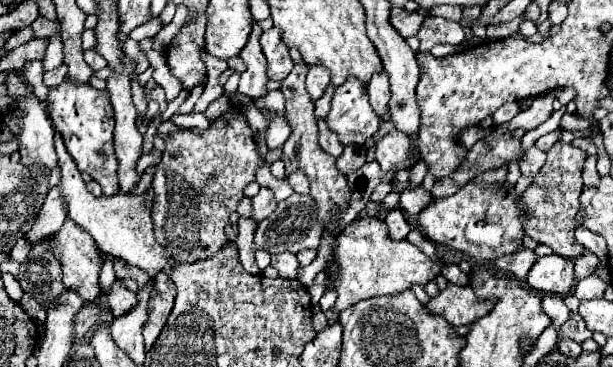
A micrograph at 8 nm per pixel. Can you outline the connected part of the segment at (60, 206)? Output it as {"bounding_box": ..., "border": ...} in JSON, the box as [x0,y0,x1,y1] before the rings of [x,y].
{"bounding_box":[25,192,65,244],"border":[[[51,192],[51,194],[47,194],[35,224],[25,234],[27,244],[35,244],[41,238],[45,238],[47,234],[55,234],[57,230],[61,230],[63,222],[65,222],[65,202],[57,192]]]}

